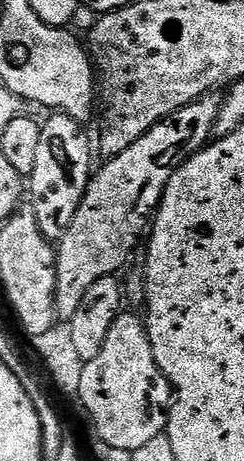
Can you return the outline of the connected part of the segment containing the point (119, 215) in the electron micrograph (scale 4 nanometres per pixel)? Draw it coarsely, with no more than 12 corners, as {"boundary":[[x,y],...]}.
{"boundary":[[225,95],[158,120],[88,181],[56,251],[56,316],[141,245]]}

